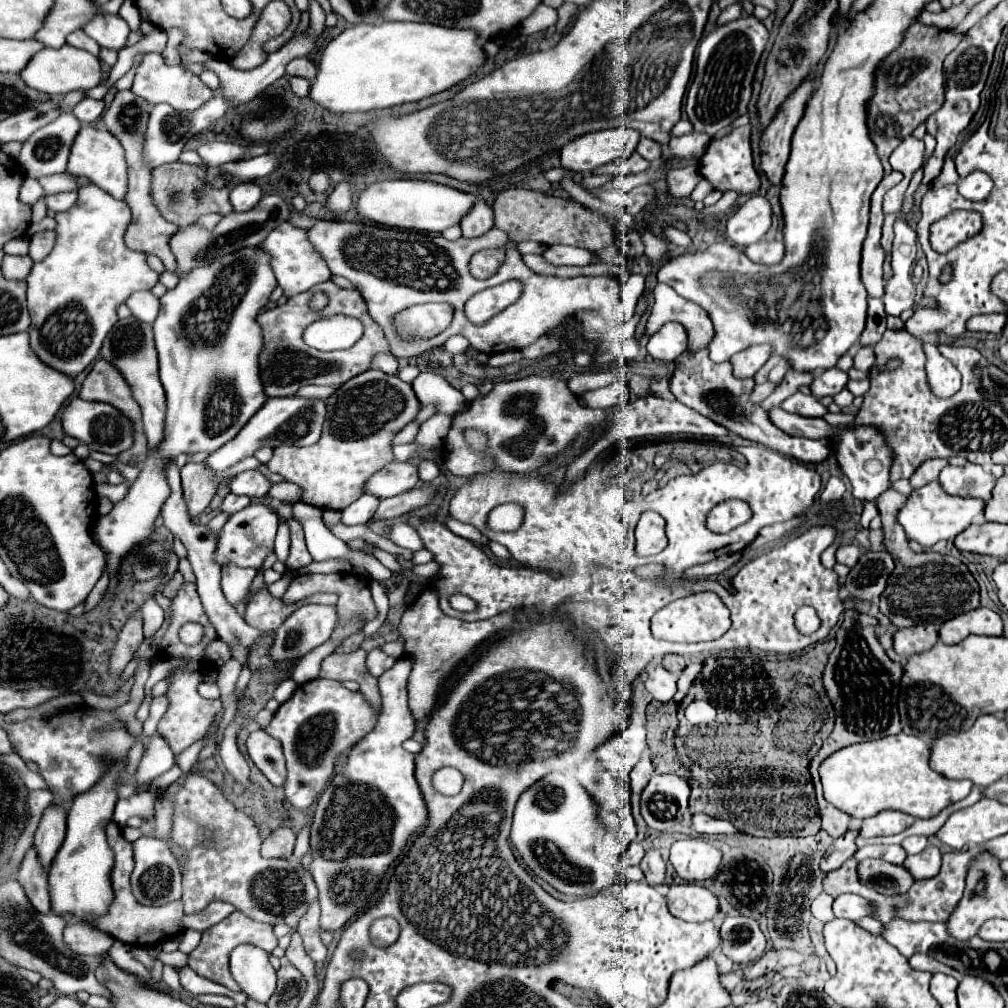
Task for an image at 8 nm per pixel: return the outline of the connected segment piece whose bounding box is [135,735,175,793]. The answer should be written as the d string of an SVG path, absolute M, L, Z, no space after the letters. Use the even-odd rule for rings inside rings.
M153 735L149 741L149 749L145 751L145 755L137 767L137 773L135 773L137 793L141 793L143 787L151 783L151 779L169 771L173 765L175 765L175 759L171 759L169 745L159 735Z

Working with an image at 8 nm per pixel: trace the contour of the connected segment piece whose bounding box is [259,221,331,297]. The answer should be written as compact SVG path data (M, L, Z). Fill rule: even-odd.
M283 221L279 227L275 227L275 229L265 237L265 241L263 241L259 247L261 247L265 253L271 255L271 269L273 269L273 273L275 273L275 277L277 277L279 287L283 289L283 293L285 293L287 297L305 293L305 291L309 291L313 285L331 279L331 271L329 271L325 259L323 259L321 255L317 255L317 249L315 249L313 243L309 241L307 231L295 227L291 221Z

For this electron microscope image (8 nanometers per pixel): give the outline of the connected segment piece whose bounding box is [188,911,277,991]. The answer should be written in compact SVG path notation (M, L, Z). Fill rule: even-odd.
M241 911L231 913L227 919L223 919L221 923L213 925L211 929L203 931L203 939L201 943L188 956L188 966L197 971L201 977L207 977L215 983L221 983L225 987L229 987L231 991L239 991L241 987L237 987L235 979L231 979L231 971L229 971L229 953L241 945L241 943L251 943L251 945L259 945L265 951L273 951L277 947L277 937L273 933L273 927L261 921L255 921L247 915L243 915Z

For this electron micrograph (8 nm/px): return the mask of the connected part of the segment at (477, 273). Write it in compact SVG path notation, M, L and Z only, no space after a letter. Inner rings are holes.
M485 249L473 255L471 259L471 275L477 279L489 279L497 273L505 259L505 249Z

